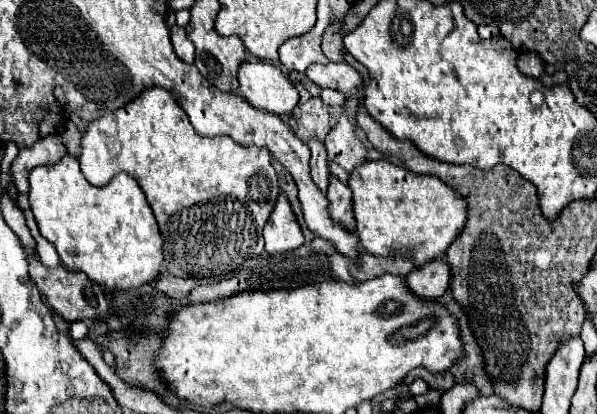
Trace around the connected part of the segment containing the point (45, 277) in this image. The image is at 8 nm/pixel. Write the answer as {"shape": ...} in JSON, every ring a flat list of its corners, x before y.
{"shape":[[29,258,29,276,37,284,39,292,45,294,45,298,53,306,53,310,69,324,71,322,79,322,79,320,101,318,109,310,109,302,107,302,105,290,97,282,89,280,87,274,83,274,83,272,71,272,71,270,67,270,63,266,47,270,45,266,37,264,37,258]]}

